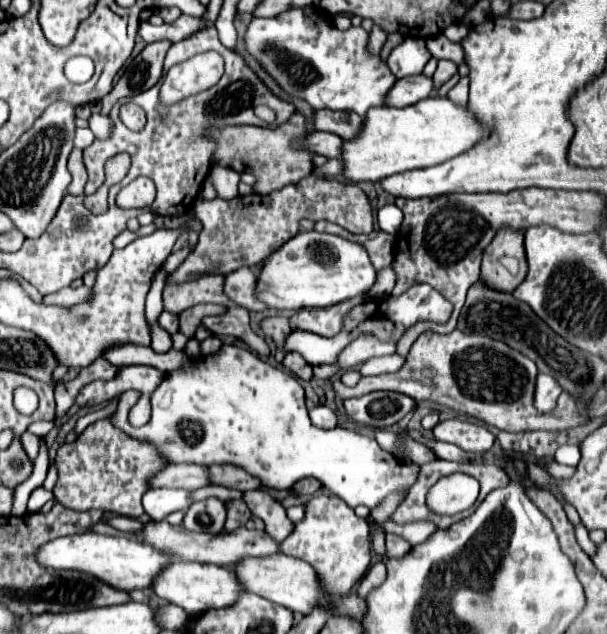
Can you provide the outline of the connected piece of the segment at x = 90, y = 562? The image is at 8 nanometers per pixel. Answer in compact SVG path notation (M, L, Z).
M91 532L61 536L57 540L51 540L45 546L41 546L41 550L35 556L45 568L81 570L85 574L93 574L95 578L101 578L105 584L113 586L115 590L125 590L125 592L151 586L151 578L155 578L167 566L167 562L171 562L169 554L159 552L135 538L127 538L127 536L113 538Z

